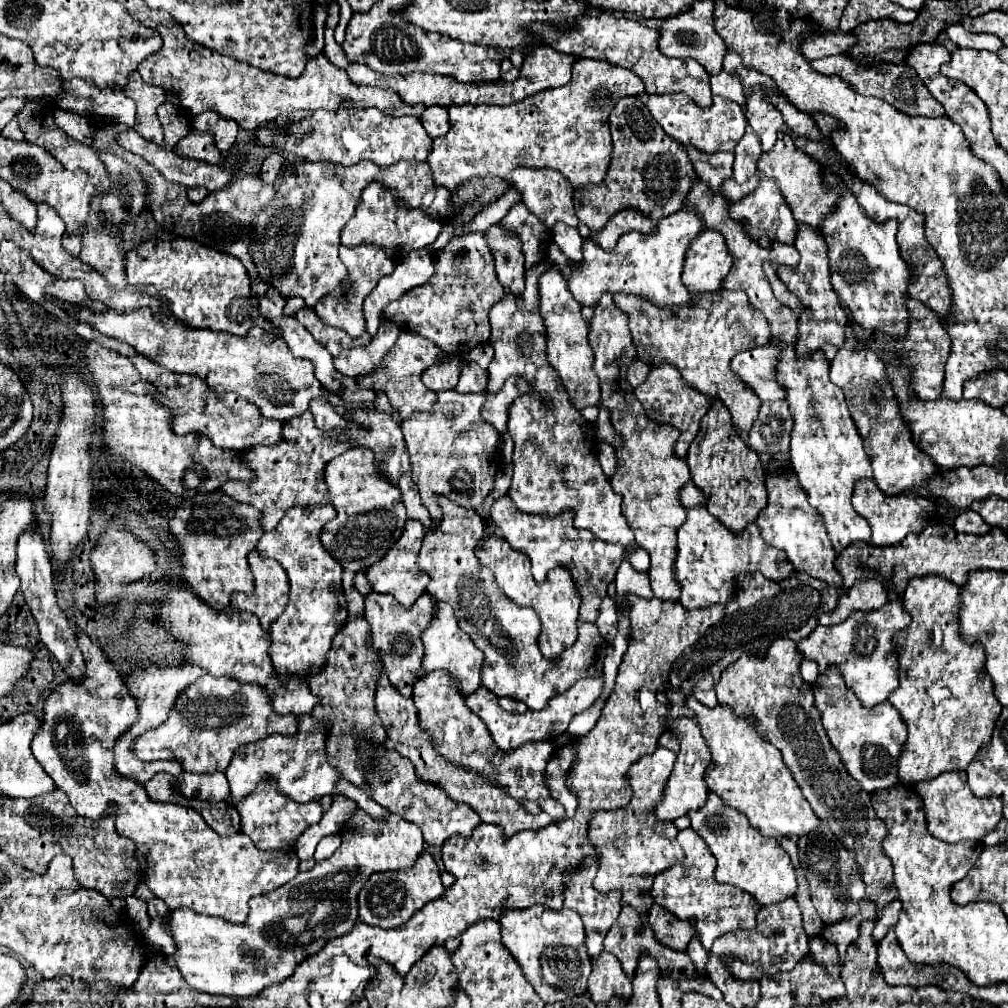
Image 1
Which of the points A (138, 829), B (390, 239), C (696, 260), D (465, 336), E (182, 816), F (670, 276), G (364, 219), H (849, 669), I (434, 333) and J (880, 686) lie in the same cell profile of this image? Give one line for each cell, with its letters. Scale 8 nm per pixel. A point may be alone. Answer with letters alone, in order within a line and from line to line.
A E
B G
C
D I
F
H J

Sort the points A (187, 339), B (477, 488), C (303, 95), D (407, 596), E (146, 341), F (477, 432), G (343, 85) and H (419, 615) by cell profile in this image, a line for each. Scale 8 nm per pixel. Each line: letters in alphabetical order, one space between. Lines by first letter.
A E
B F
C G
D
H

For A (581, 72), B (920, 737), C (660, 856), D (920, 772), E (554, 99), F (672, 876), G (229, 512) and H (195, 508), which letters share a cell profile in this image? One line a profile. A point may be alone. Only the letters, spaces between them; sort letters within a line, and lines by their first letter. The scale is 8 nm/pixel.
A E
B D
C
F
G H

